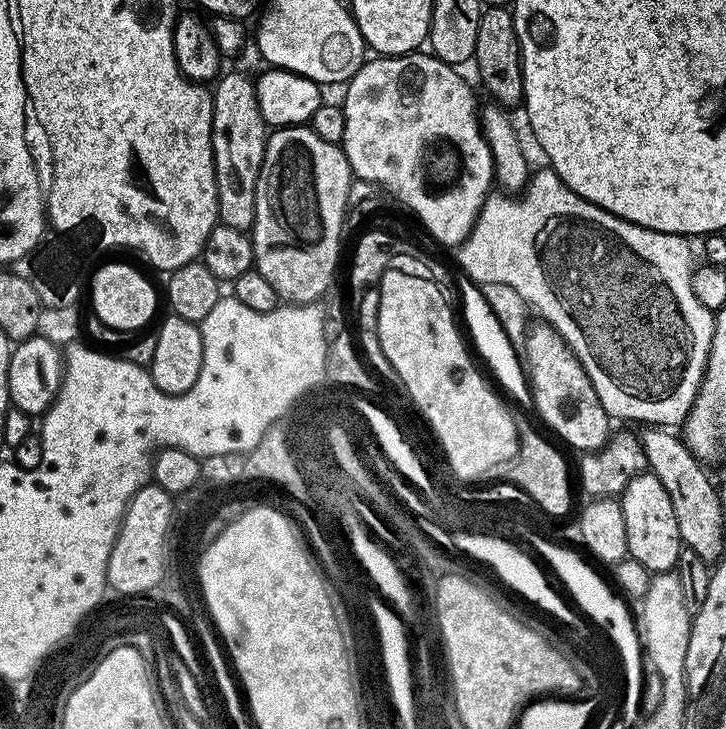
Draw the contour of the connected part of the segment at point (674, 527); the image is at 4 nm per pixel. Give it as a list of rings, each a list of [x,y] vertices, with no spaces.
[[[651,470],[639,472],[626,486],[619,497],[622,506],[622,518],[626,518],[626,542],[628,556],[642,562],[649,574],[670,572],[677,566],[682,553],[682,541],[678,530],[678,518],[674,514],[674,506],[670,502],[670,494],[666,494],[666,486],[658,482]]]

